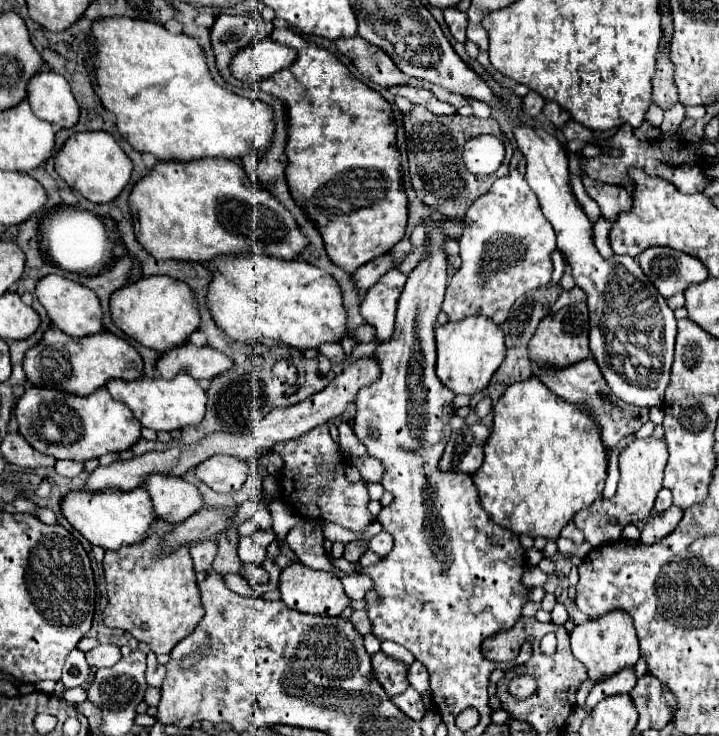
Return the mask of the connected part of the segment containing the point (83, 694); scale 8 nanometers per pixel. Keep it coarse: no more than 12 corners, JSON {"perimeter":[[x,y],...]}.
{"perimeter":[[84,687],[64,691],[64,699],[70,703],[82,703],[87,699]]}

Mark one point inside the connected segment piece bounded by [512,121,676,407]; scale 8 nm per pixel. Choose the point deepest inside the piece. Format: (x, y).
(622, 301)

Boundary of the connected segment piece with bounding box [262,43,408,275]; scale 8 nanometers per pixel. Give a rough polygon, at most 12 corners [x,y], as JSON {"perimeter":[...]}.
{"perimeter":[[316,43],[262,89],[288,185],[352,275],[404,237],[396,125]]}

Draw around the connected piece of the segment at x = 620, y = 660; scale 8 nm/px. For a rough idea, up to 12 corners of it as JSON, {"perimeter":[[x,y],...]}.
{"perimeter":[[622,609],[570,631],[588,677],[606,679],[640,657]]}

